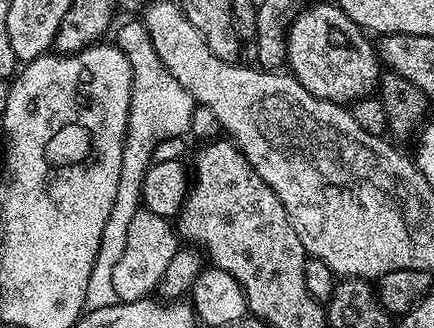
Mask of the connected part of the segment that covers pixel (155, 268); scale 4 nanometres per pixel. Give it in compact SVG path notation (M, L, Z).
M140 208L129 220L129 230L125 236L125 252L121 252L121 260L113 268L113 288L117 288L117 296L121 302L134 302L137 298L146 298L158 287L161 276L165 276L165 268L169 260L173 260L176 250L180 249L177 230L168 219L157 216L153 212Z

